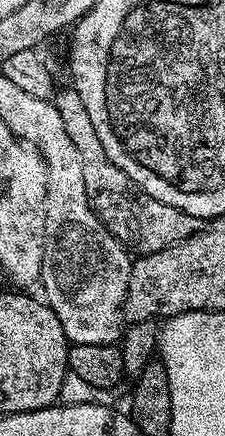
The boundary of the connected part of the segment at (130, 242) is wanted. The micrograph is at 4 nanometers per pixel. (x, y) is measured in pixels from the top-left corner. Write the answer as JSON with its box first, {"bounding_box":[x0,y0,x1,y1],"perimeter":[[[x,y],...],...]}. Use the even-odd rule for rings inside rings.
{"bounding_box":[53,86,204,256],"perimeter":[[[60,86],[54,92],[53,102],[57,113],[61,113],[61,121],[65,121],[65,133],[73,140],[73,145],[83,154],[85,169],[85,193],[91,202],[95,215],[113,233],[128,252],[136,256],[157,253],[161,249],[169,249],[198,231],[203,230],[204,220],[193,217],[181,209],[173,209],[173,205],[165,205],[157,201],[157,197],[149,197],[137,186],[130,175],[117,169],[113,161],[105,153],[105,145],[101,145],[101,137],[97,137],[97,129],[93,129],[93,121],[89,121],[89,112],[75,92],[74,86]]]}

